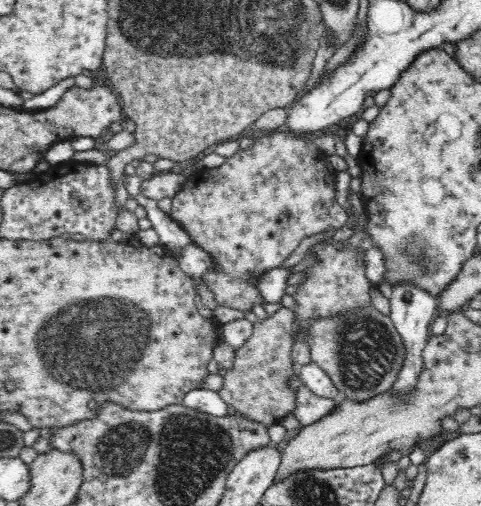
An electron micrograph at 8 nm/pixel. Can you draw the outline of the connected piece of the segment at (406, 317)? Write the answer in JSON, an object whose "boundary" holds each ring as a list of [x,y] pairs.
{"boundary":[[[398,280],[392,284],[392,288],[392,297],[389,300],[391,304],[389,317],[403,338],[406,362],[404,362],[404,368],[400,371],[399,377],[391,390],[402,394],[402,392],[408,392],[416,384],[416,378],[423,370],[423,350],[428,337],[431,336],[431,324],[436,319],[438,312],[436,310],[436,298],[421,286],[409,280]]]}

